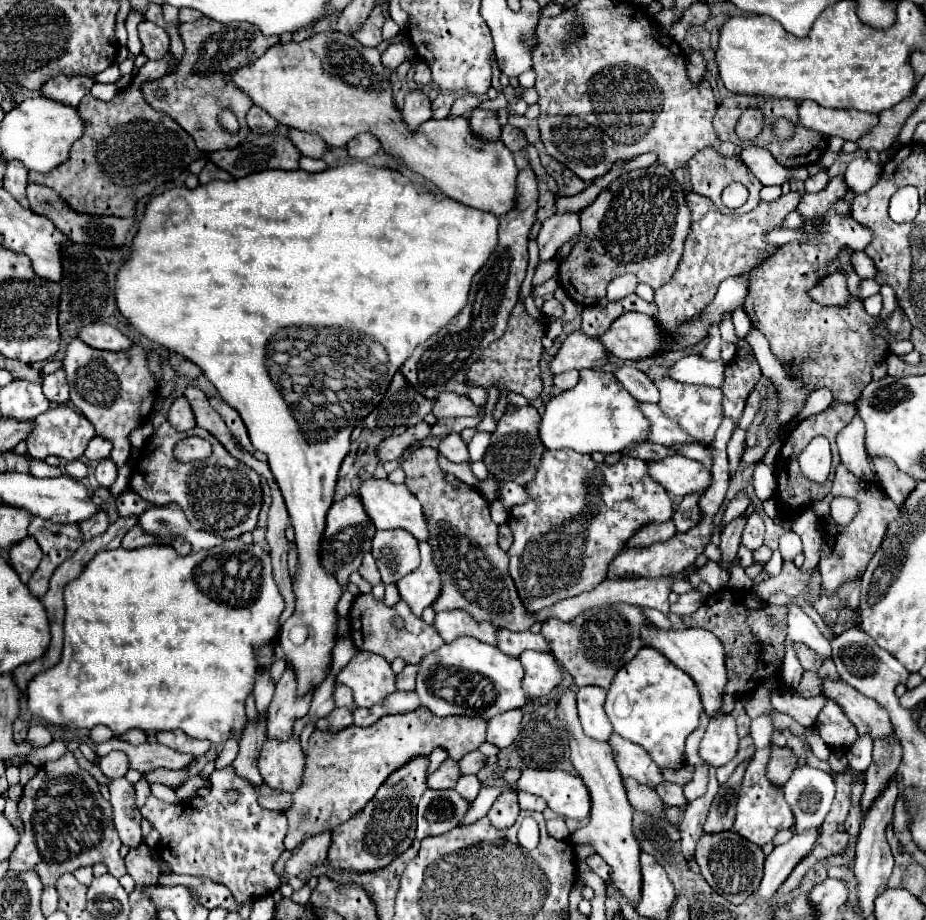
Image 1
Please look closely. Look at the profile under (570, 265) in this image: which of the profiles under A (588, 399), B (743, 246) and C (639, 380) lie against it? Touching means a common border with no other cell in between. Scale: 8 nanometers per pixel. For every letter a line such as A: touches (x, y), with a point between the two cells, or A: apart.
A: apart
B: touches (689, 223)
C: apart

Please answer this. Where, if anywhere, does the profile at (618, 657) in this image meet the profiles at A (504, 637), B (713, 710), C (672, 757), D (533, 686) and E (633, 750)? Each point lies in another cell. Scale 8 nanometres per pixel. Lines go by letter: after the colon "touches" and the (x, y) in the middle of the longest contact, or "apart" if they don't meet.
A: touches (547, 640)
B: touches (641, 633)
C: touches (624, 665)
D: touches (557, 660)
E: apart

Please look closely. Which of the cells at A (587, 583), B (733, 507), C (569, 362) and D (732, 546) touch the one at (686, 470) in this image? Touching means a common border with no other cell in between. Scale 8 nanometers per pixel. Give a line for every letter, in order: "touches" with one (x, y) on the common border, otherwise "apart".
A: touches (666, 490)
B: apart
C: apart
D: apart

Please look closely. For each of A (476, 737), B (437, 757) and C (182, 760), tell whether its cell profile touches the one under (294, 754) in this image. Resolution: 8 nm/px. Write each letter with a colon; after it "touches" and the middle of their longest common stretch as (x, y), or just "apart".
A: touches (302, 775)
B: apart
C: apart

